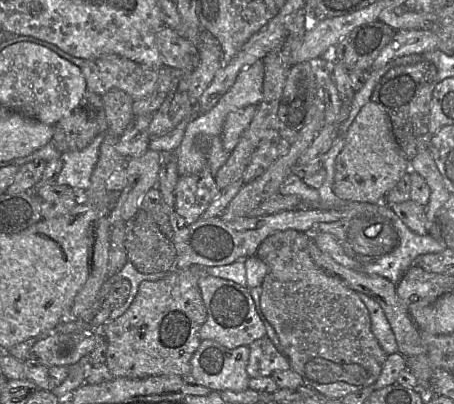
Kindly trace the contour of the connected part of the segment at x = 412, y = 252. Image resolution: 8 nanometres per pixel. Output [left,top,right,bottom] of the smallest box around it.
[358,224,435,284]

